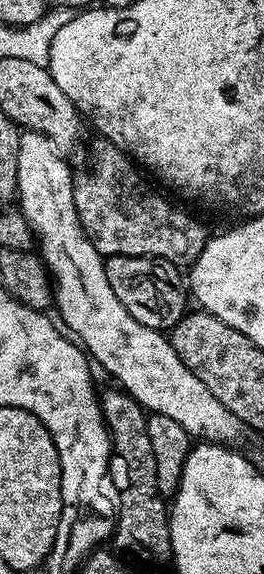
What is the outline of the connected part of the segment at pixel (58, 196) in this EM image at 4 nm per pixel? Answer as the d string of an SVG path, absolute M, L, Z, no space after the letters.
M35 130L21 131L16 206L26 217L26 222L36 235L36 250L42 261L46 263L46 269L50 271L56 310L58 306L63 320L66 321L65 329L81 343L85 353L95 363L98 361L118 381L115 383L121 389L141 404L143 410L176 420L176 424L180 424L180 428L184 428L184 432L188 432L191 439L219 444L238 444L234 442L240 441L245 434L248 434L246 423L241 422L232 412L228 412L228 408L224 408L224 404L220 404L220 400L216 400L216 396L208 392L208 384L204 384L204 380L200 380L200 376L196 376L196 372L192 372L184 364L184 360L180 360L174 345L163 331L153 330L140 324L131 316L128 308L124 308L124 304L116 300L116 292L112 292L112 284L108 284L103 255L98 254L88 240L80 224L80 216L76 212L75 175L70 174L69 164L61 157L65 158L48 136Z

